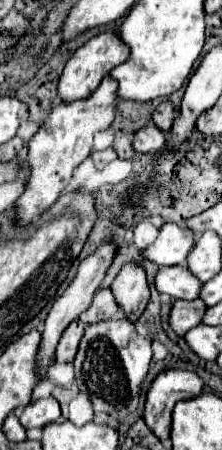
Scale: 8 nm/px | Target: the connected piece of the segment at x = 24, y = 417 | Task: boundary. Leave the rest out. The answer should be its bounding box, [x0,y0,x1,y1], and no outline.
[21,397,61,429]

